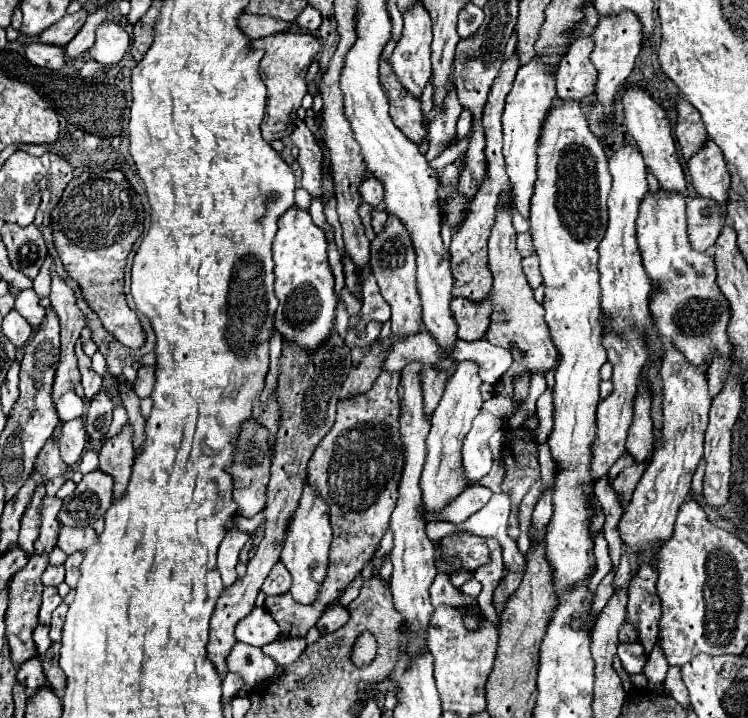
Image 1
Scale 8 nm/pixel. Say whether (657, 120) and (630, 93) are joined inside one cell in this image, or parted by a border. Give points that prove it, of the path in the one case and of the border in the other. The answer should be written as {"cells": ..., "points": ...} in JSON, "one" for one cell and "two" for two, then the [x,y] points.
{"cells":"one","points":[[646,111]]}

